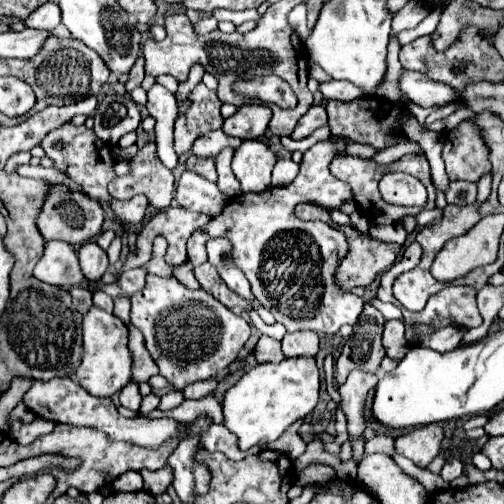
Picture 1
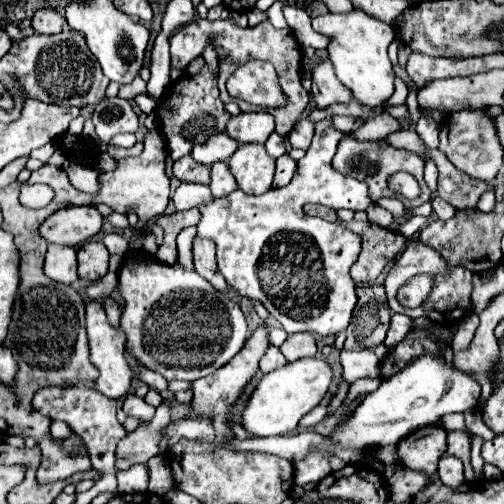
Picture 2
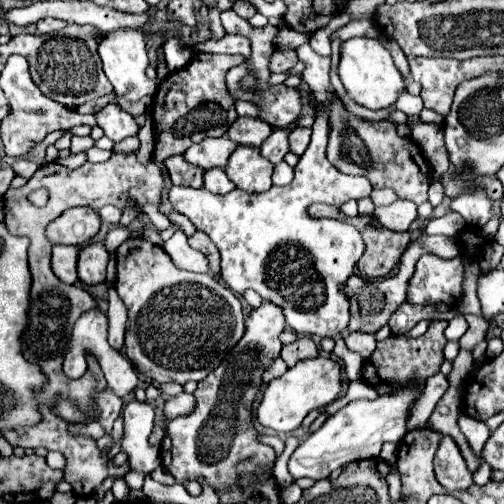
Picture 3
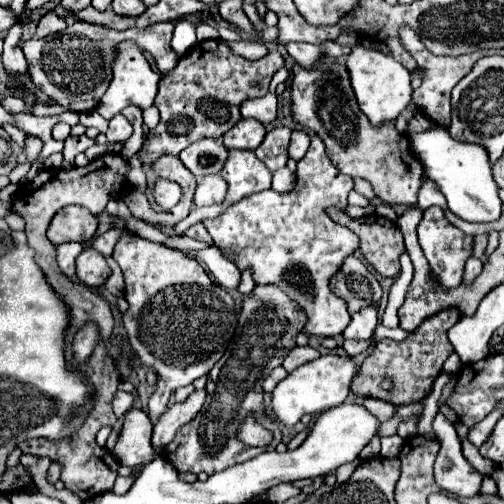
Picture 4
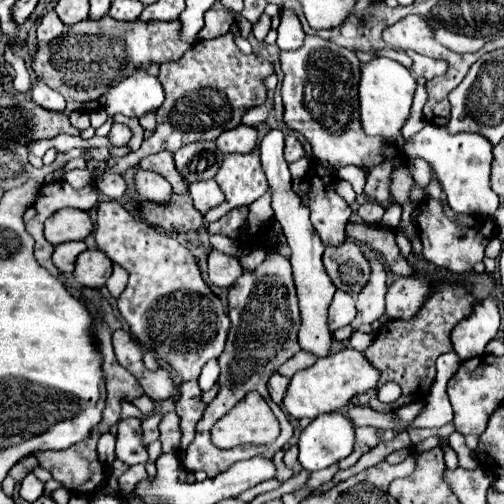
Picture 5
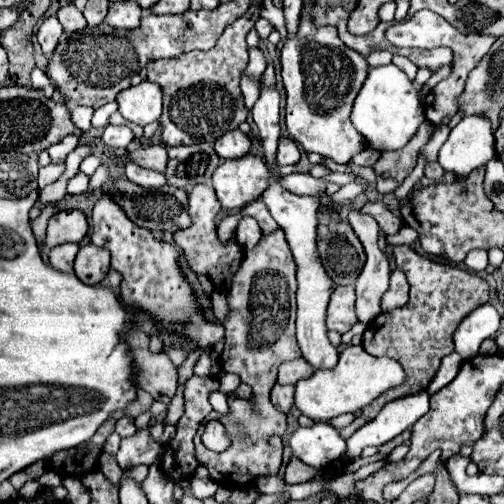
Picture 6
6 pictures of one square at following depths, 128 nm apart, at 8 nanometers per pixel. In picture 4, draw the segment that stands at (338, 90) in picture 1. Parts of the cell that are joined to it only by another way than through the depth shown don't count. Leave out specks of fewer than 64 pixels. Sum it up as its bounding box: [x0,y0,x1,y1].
[154,42,360,336]

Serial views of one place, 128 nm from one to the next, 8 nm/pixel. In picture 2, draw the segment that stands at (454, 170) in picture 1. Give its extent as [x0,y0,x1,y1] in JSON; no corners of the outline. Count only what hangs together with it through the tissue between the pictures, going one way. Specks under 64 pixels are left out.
[438,110,502,182]

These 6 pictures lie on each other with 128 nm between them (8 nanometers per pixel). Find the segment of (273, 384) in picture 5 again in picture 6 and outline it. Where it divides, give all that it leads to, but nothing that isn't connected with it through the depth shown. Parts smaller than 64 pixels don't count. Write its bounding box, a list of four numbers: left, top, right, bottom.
[272,384,294,412]

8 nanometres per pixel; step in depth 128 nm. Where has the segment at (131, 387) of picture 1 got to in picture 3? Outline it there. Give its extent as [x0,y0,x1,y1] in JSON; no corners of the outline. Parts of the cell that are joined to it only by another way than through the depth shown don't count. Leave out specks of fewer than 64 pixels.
[121,400,162,490]

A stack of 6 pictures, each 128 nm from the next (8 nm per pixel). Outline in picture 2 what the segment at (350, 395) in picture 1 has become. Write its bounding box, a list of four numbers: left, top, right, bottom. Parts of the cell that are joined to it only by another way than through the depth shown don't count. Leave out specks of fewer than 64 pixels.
[340,350,382,384]

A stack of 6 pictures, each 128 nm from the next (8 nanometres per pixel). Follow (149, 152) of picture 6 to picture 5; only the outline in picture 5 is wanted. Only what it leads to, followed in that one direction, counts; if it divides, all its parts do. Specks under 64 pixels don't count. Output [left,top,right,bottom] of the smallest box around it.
[142,152,188,194]

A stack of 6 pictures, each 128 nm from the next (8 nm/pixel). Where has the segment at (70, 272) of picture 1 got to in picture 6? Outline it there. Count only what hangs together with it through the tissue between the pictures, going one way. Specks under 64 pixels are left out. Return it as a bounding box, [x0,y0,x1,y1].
[48,244,78,272]

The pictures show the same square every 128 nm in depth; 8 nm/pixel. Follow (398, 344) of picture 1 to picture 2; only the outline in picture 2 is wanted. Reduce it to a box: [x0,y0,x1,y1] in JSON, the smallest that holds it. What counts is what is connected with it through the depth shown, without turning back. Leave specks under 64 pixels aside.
[384,314,412,350]

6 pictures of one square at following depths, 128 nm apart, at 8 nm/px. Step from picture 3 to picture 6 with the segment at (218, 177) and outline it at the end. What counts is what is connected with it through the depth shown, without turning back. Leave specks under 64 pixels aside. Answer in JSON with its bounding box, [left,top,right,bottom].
[174,184,242,288]

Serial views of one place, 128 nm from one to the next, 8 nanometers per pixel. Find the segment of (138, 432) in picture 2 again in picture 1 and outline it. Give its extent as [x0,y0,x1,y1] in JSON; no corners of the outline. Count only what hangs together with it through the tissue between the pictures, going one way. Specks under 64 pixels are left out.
[158,390,184,410]

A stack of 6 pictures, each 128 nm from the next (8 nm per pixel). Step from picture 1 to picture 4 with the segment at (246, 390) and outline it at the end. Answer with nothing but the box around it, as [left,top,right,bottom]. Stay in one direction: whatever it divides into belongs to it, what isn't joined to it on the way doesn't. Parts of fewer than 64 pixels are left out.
[272,354,358,426]

